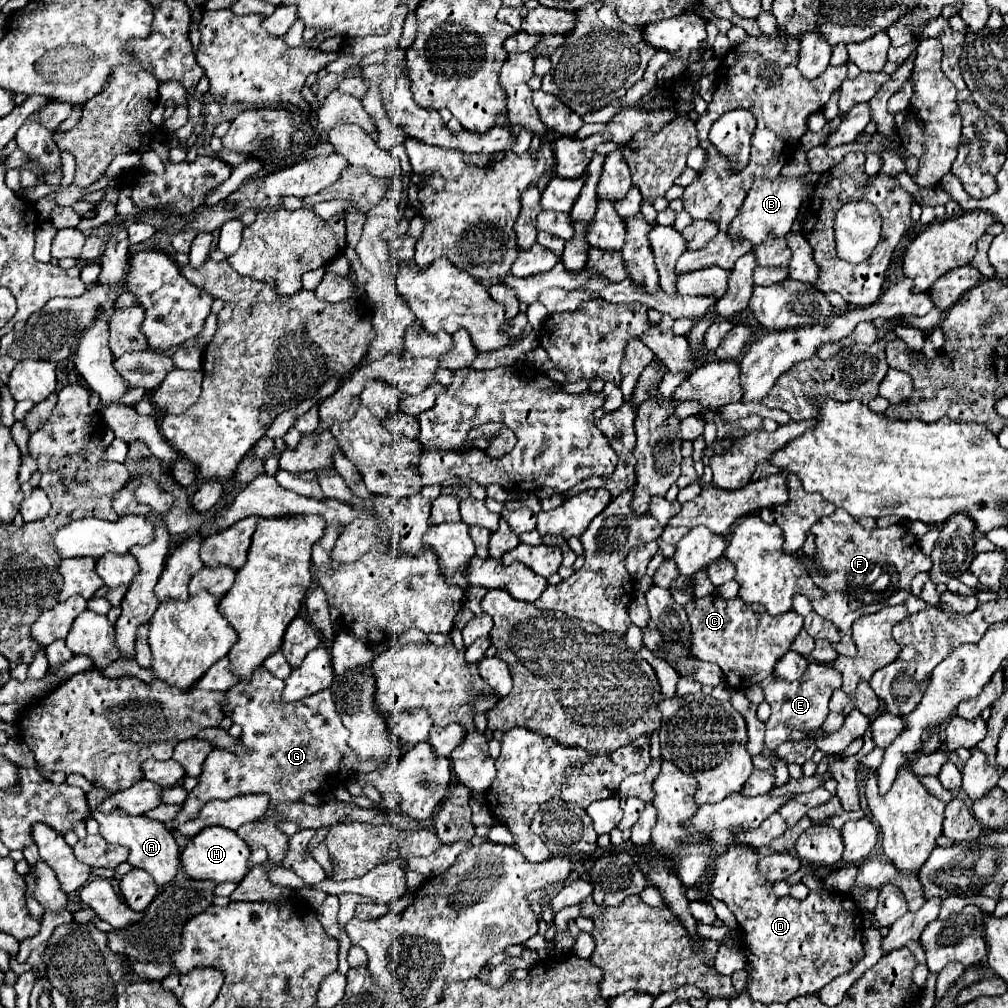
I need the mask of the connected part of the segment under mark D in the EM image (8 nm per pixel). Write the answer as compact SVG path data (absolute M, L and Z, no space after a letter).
M731 845L715 861L715 879L711 883L711 895L723 901L731 913L737 917L737 925L743 933L743 953L747 959L747 993L761 1003L789 1003L793 997L811 995L821 991L837 975L847 973L857 961L863 959L863 927L861 911L849 895L835 891L811 891L805 901L797 901L791 895L777 897L773 893L773 883L757 871L759 851L749 845Z

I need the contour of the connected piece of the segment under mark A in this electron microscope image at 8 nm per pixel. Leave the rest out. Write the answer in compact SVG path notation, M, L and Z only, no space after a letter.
M93 787L93 791L87 795L87 801L93 809L93 819L99 823L99 833L103 839L107 839L109 843L117 843L129 849L129 857L131 857L131 865L137 869L147 871L149 875L153 875L157 887L165 887L171 881L175 881L177 871L179 871L179 847L171 835L171 831L165 829L165 825L161 821L153 821L147 819L143 815L127 815L123 811L115 811L115 813L99 813L97 805L103 803L109 795L113 795L111 791Z

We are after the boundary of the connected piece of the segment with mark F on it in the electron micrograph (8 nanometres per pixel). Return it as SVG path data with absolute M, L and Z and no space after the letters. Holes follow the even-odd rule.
M835 509L833 515L821 517L811 532L815 535L817 557L821 569L813 571L813 581L825 591L823 599L813 601L813 609L831 621L841 633L851 633L857 617L877 613L889 605L901 605L911 593L911 581L917 573L931 569L931 559L923 555L915 535L905 525L887 529L863 529L857 519L845 509ZM821 533L829 533L825 539Z

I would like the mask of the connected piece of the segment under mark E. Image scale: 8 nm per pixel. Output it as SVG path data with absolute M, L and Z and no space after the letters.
M811 661L799 681L787 683L783 679L773 679L765 687L765 701L771 707L771 717L767 719L767 731L765 731L765 745L769 749L777 749L781 743L787 741L787 735L791 731L813 731L823 725L823 721L829 715L829 699L835 689L841 687L841 677L839 671L833 665L823 665L817 661Z

